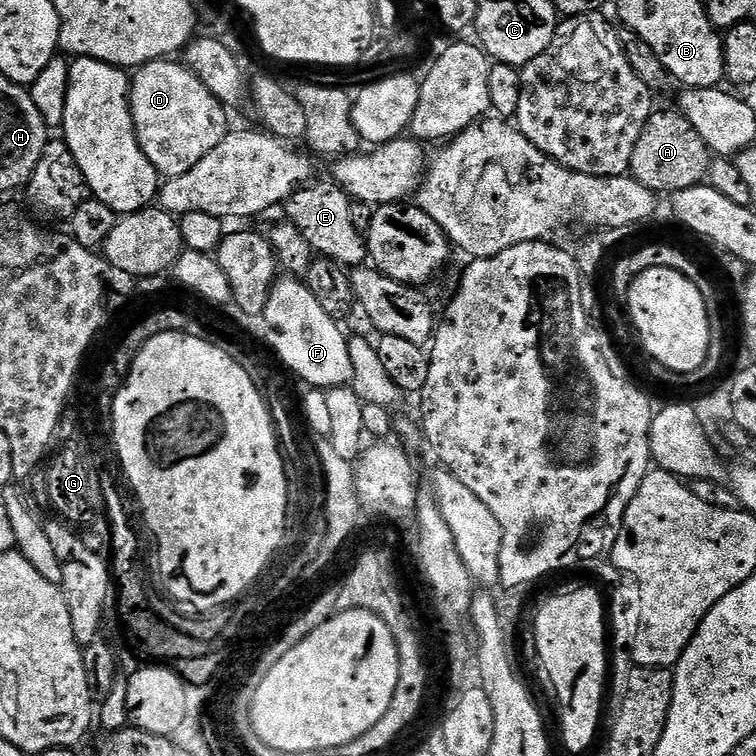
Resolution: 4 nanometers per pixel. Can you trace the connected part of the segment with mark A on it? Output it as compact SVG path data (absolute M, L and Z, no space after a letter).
M654 110L646 126L642 126L642 134L638 134L630 175L652 192L671 194L705 183L709 163L710 153L706 142L702 142L702 134L690 126L688 119L679 110Z

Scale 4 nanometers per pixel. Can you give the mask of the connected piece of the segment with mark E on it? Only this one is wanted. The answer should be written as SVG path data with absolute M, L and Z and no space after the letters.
M335 182L328 184L309 183L299 188L286 201L286 219L310 242L313 253L336 261L341 266L360 266L369 259L368 245L365 237L350 222L349 211L351 199L347 192Z

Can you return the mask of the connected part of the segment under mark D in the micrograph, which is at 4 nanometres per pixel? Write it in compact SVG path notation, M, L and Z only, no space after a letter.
M161 58L135 69L128 94L138 146L142 146L142 154L150 158L164 178L194 170L230 131L225 105L202 86L191 70L176 62L172 58Z

